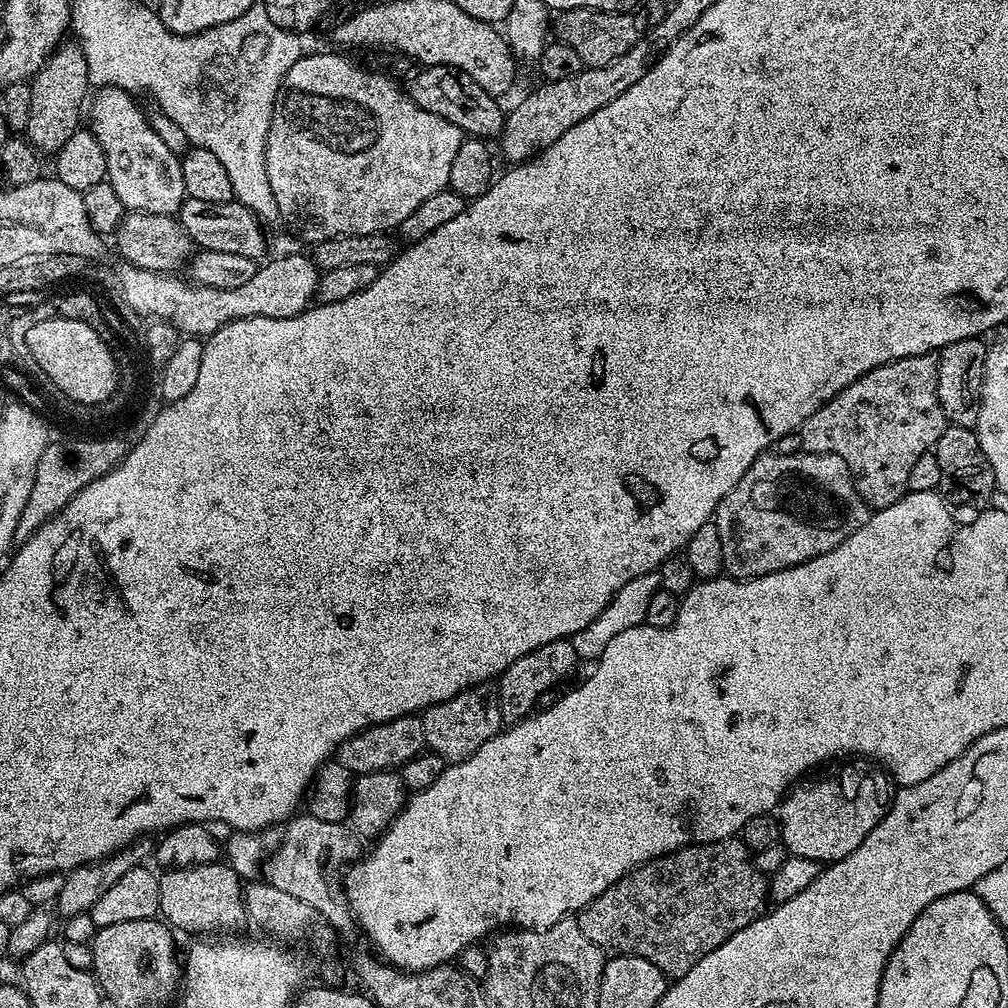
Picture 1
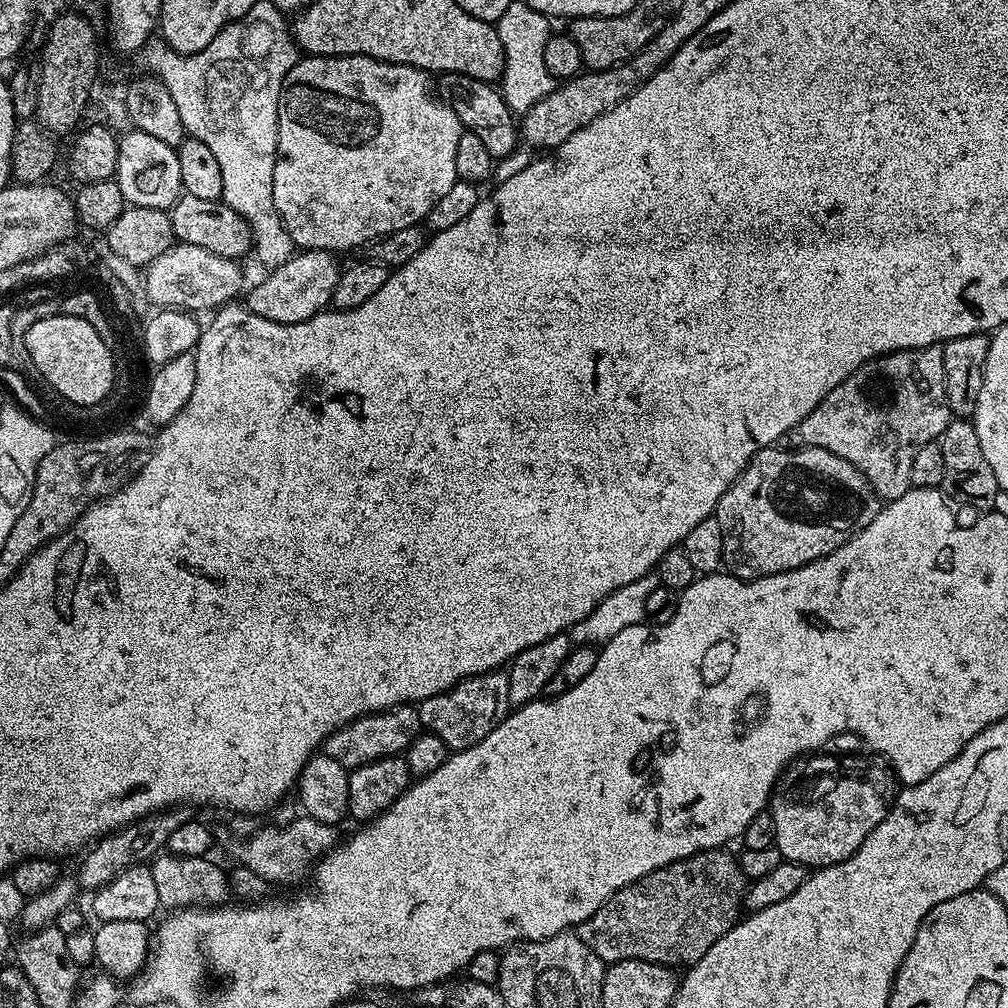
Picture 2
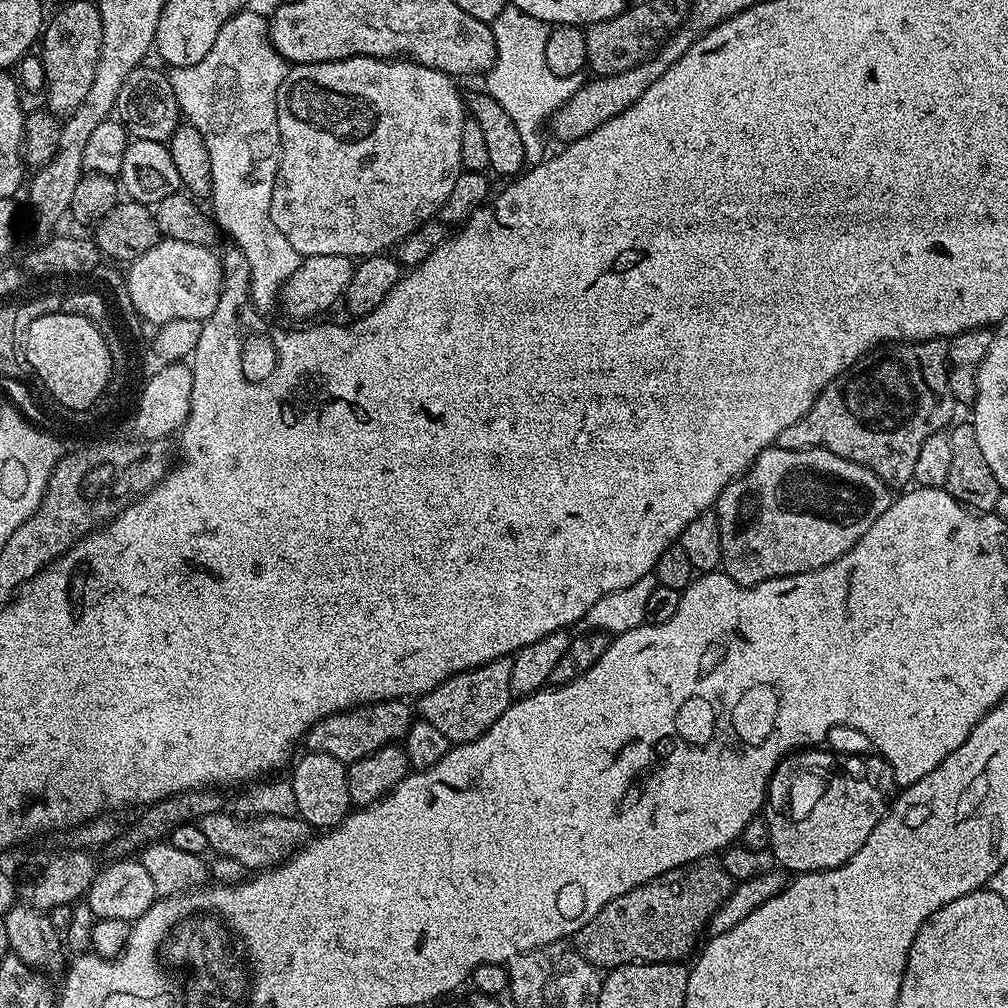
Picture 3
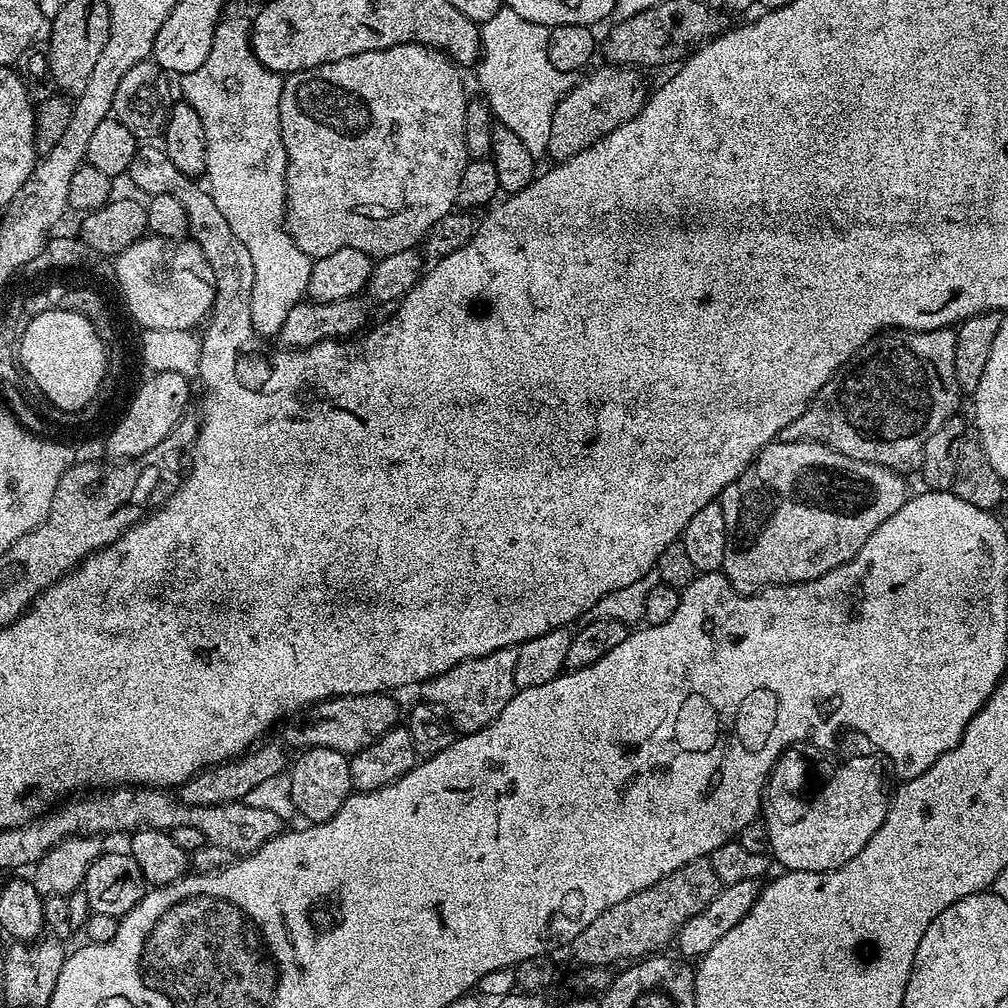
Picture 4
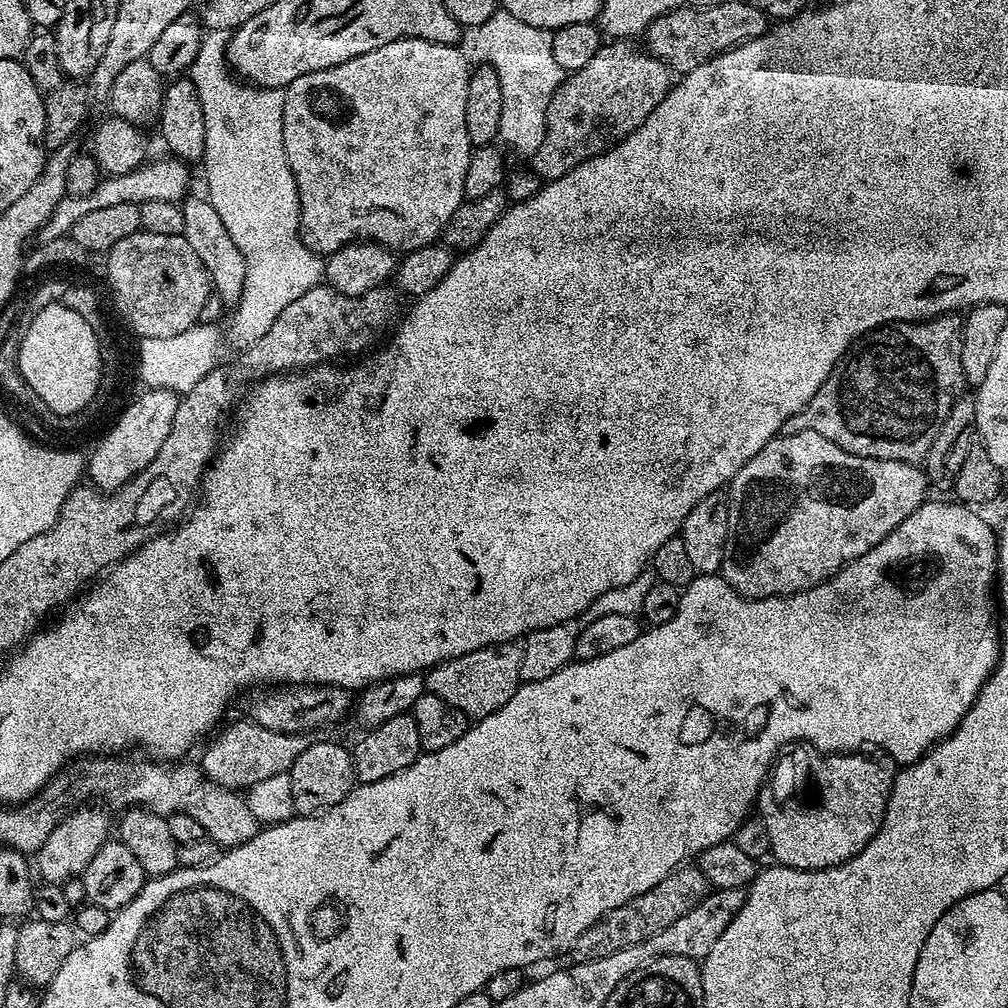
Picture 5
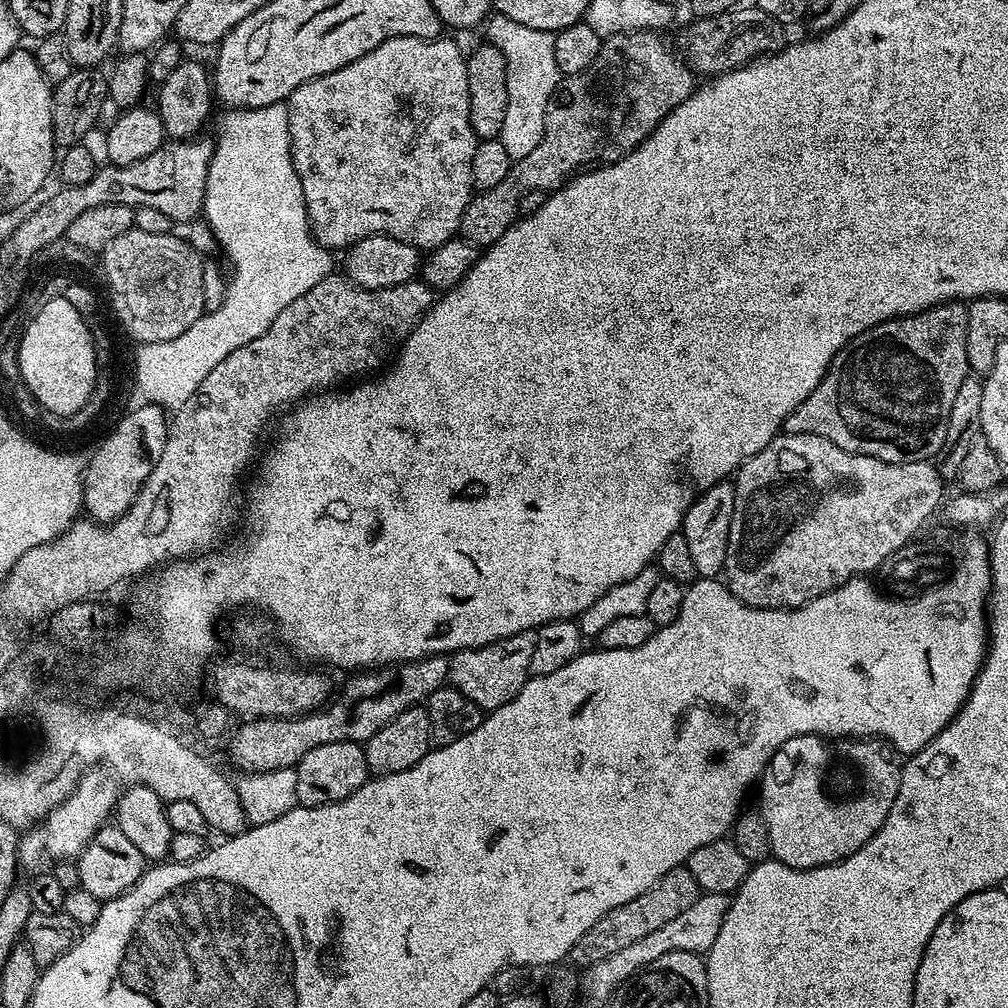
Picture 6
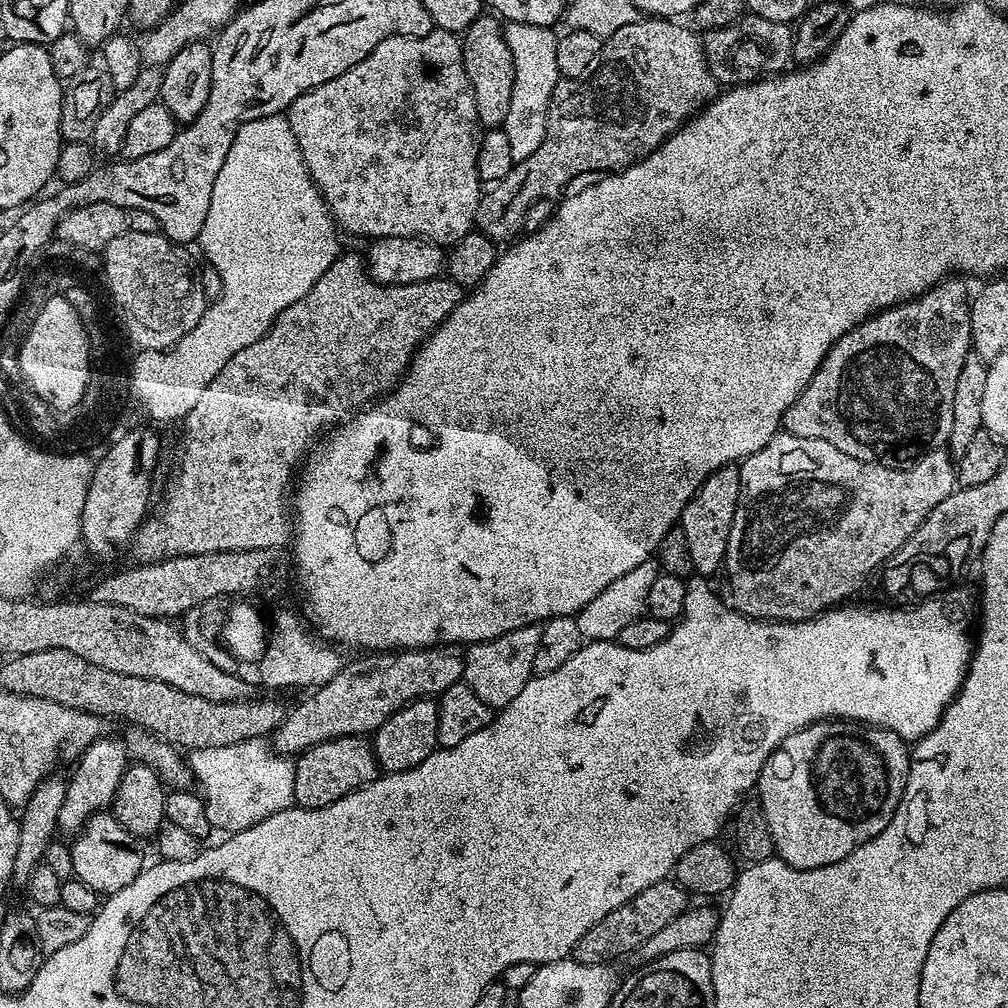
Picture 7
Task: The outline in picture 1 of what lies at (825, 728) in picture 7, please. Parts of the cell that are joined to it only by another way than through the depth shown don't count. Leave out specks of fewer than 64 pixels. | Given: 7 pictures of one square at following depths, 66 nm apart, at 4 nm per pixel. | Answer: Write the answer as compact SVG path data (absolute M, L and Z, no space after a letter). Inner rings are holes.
M876 768L872 772L856 772L856 776L840 776L840 780L816 788L816 791L785 795L778 808L781 841L790 856L821 862L846 858L858 850L866 834L878 826L884 817L880 808L887 808L884 800L892 800L893 795L890 780L880 780Z

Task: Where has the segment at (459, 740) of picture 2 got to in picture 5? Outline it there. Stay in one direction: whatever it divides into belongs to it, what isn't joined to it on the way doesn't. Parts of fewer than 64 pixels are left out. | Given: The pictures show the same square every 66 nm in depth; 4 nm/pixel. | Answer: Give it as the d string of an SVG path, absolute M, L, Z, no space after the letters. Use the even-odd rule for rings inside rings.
M516 642L486 646L429 668L424 676L424 686L438 698L462 710L469 718L489 716L506 706L506 702L510 702L512 695L520 688L523 657L523 647Z

